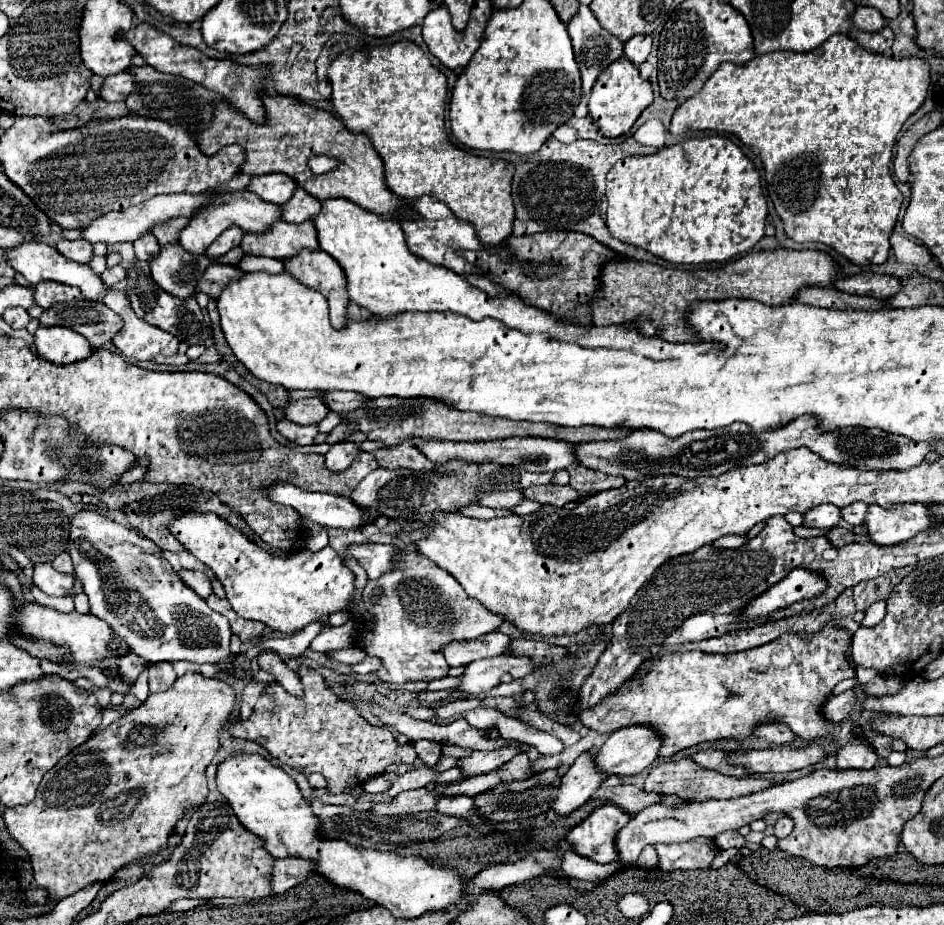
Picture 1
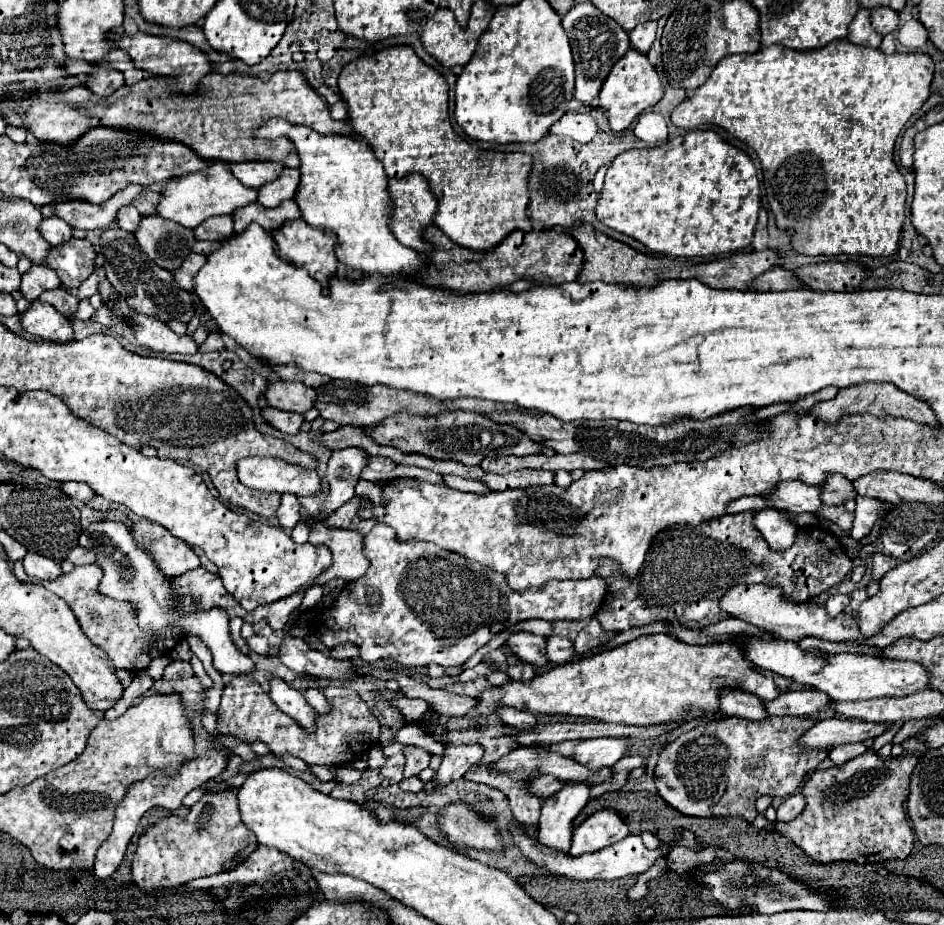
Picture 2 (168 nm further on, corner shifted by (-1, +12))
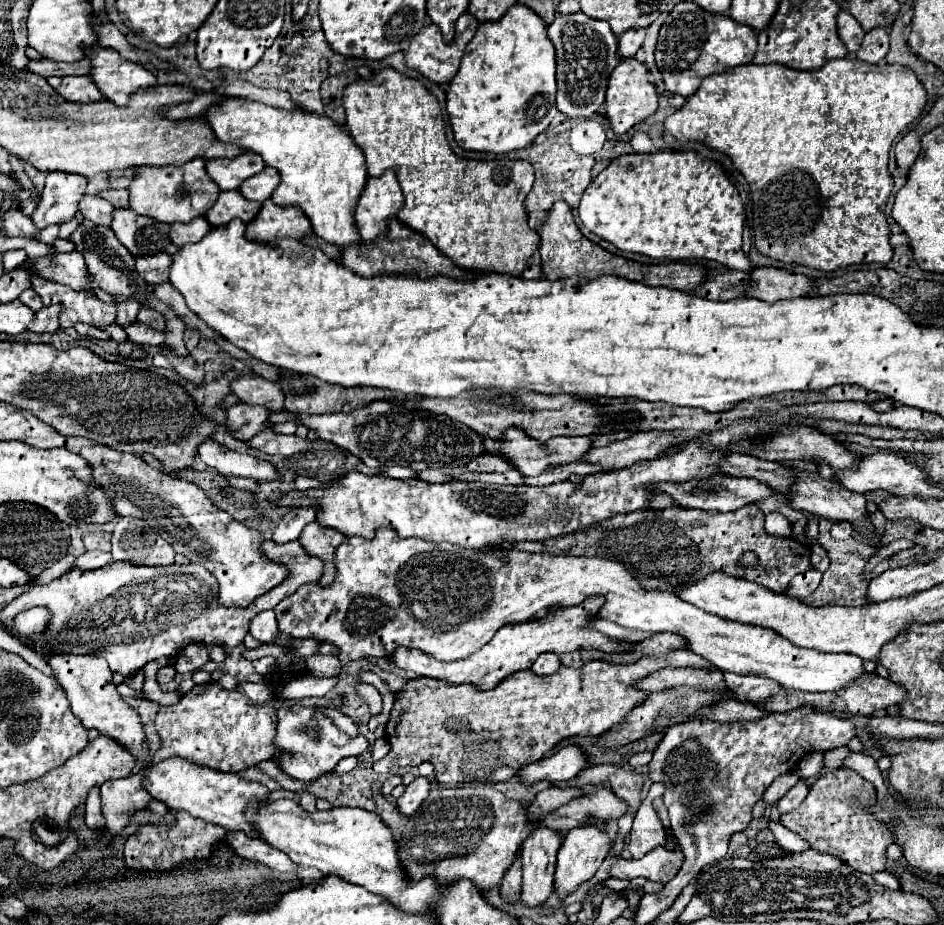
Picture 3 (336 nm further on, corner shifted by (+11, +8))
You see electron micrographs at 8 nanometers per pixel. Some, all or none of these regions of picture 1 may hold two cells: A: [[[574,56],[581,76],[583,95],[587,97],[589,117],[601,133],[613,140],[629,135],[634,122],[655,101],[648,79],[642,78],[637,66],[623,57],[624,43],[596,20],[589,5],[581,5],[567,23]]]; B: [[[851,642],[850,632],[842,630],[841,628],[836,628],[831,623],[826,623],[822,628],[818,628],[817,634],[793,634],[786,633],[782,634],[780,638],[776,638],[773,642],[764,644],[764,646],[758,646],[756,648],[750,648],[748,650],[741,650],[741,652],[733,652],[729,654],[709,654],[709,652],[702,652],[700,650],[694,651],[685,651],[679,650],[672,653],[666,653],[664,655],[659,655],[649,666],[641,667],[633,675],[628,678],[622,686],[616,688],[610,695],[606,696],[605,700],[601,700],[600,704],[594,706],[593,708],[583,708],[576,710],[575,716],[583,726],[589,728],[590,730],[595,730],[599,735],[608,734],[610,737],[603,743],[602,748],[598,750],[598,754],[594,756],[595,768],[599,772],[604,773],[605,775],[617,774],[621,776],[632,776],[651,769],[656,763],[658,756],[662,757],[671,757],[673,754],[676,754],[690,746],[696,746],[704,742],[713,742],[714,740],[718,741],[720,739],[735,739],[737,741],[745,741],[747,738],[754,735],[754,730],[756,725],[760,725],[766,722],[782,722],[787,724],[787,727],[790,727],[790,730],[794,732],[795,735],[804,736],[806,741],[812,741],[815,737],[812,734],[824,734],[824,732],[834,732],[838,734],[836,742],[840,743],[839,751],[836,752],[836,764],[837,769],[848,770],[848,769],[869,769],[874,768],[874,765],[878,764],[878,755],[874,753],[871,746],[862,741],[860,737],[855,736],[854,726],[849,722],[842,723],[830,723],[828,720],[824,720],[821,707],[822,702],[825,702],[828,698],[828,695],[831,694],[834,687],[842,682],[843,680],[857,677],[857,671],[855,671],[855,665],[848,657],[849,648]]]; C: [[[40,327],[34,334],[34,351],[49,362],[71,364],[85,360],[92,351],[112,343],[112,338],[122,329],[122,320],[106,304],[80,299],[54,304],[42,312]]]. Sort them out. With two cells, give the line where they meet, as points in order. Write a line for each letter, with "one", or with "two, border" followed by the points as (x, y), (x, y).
A: two, border (622, 57), (620, 56), (613, 61), (597, 77), (586, 96)
B: two, border (609, 734), (627, 725), (648, 726), (660, 741), (659, 755)
C: two, border (41, 325), (65, 325), (80, 334), (93, 349)

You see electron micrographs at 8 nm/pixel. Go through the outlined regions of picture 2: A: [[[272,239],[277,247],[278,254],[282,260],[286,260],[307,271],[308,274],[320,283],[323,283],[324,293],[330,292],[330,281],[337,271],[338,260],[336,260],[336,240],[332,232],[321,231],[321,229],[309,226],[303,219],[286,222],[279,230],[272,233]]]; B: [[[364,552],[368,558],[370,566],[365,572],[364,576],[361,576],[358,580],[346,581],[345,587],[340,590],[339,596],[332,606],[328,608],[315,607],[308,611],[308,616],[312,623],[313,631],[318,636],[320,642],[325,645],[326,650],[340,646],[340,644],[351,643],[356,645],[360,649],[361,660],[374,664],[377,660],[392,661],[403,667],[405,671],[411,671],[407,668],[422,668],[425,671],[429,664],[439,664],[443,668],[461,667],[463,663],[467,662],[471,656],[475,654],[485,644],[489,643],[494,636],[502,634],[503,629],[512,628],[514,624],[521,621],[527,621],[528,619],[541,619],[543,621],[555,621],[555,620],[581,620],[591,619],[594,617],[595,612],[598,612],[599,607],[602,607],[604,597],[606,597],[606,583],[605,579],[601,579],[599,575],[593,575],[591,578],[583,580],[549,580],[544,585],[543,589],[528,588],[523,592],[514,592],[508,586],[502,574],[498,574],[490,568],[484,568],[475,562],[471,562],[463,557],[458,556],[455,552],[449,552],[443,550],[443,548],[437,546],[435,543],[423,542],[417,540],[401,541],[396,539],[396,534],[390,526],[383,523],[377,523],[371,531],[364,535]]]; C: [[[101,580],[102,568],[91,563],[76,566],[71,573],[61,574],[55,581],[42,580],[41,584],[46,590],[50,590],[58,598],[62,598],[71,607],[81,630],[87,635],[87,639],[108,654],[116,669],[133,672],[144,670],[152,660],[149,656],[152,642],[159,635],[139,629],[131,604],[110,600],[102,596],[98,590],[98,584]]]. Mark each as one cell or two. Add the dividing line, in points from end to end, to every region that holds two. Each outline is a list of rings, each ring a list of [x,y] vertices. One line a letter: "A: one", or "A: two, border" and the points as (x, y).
A: one
B: one
C: one

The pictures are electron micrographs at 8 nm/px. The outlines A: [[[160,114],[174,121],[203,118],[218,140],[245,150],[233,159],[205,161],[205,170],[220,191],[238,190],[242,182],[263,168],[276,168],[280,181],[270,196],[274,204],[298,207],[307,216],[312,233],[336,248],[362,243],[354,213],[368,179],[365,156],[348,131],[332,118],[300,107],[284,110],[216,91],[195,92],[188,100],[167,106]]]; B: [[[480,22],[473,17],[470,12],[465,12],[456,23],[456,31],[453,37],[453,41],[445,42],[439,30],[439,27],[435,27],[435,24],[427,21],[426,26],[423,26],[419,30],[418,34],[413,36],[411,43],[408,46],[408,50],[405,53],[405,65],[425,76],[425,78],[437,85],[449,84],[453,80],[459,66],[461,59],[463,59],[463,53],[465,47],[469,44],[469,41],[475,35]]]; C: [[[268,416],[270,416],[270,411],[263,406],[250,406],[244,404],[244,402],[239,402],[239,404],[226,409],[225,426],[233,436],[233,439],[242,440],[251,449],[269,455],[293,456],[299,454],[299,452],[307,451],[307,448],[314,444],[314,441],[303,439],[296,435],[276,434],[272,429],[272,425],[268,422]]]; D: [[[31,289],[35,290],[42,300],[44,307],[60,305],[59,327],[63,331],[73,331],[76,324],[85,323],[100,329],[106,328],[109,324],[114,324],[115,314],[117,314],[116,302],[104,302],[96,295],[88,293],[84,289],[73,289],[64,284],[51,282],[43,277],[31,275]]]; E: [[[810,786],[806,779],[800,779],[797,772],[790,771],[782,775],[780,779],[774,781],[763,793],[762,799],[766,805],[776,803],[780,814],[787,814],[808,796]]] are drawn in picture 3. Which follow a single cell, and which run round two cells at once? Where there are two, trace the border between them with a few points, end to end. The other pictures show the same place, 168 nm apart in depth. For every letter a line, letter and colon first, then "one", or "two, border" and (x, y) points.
A: two, border (245, 151), (248, 150), (256, 153), (266, 166)
B: one
C: two, border (271, 427), (256, 432), (244, 441)
D: one
E: two, border (799, 778), (787, 791), (776, 803)

